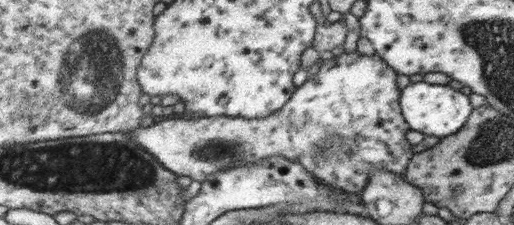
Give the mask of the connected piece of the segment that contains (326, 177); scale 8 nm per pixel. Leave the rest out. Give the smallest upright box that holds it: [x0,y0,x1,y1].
[131,51,411,193]

